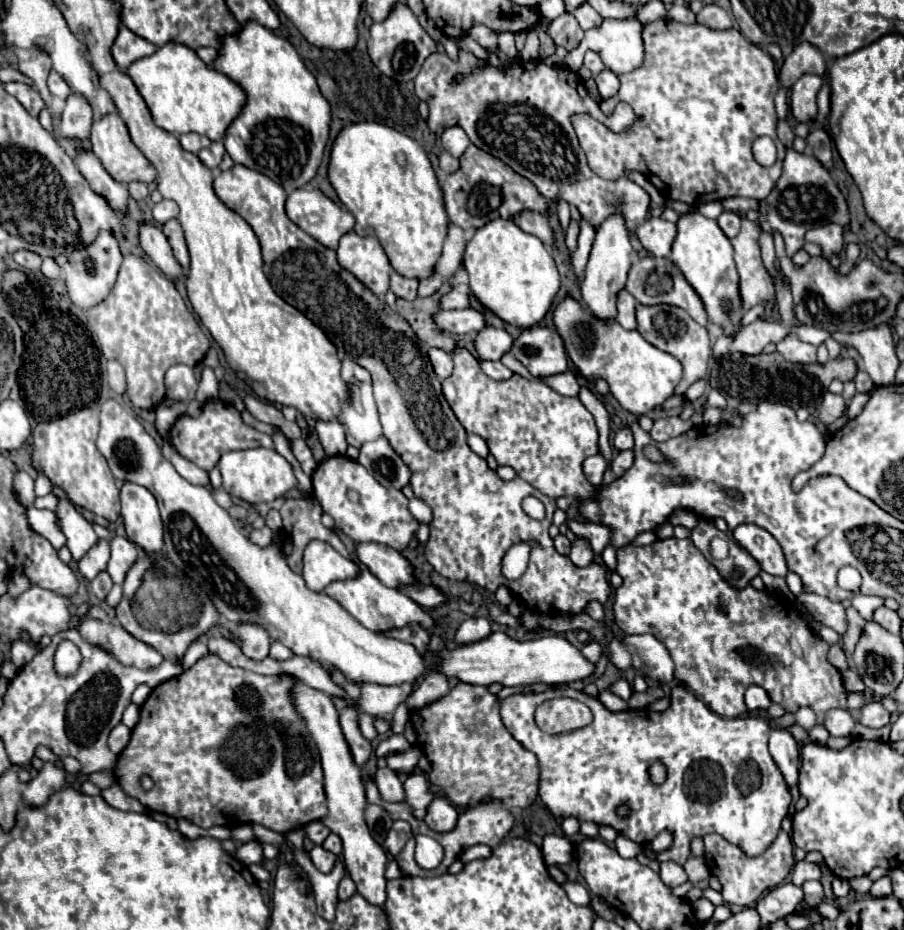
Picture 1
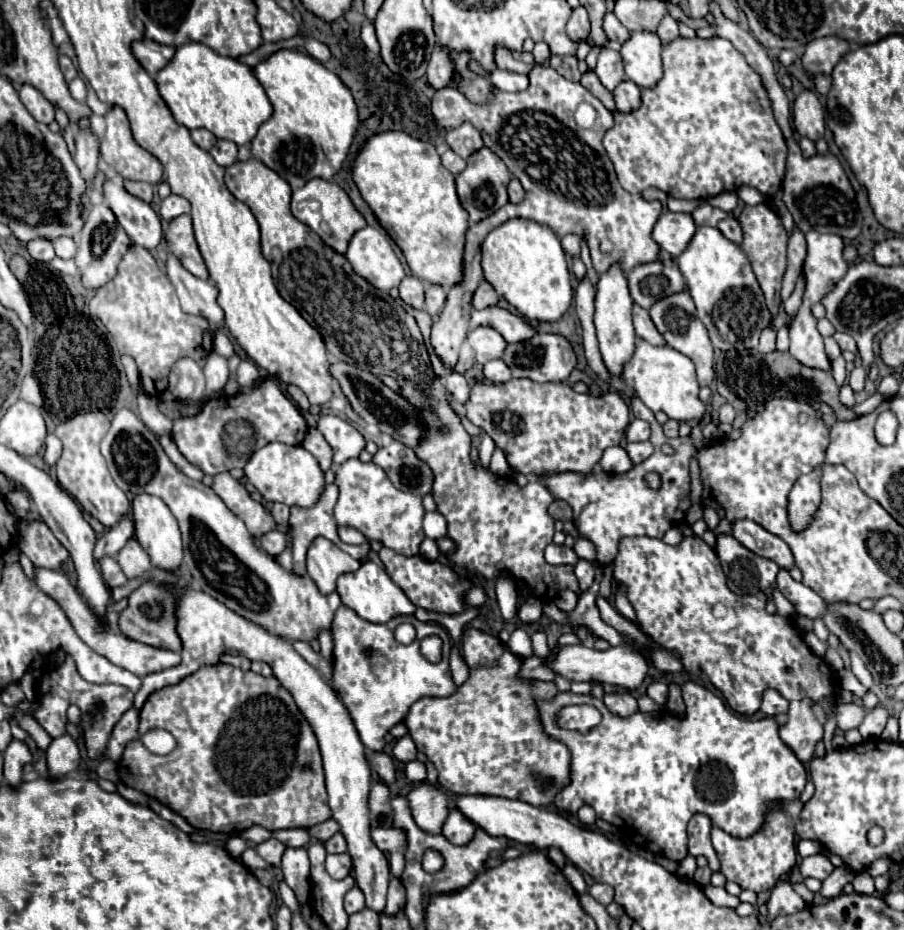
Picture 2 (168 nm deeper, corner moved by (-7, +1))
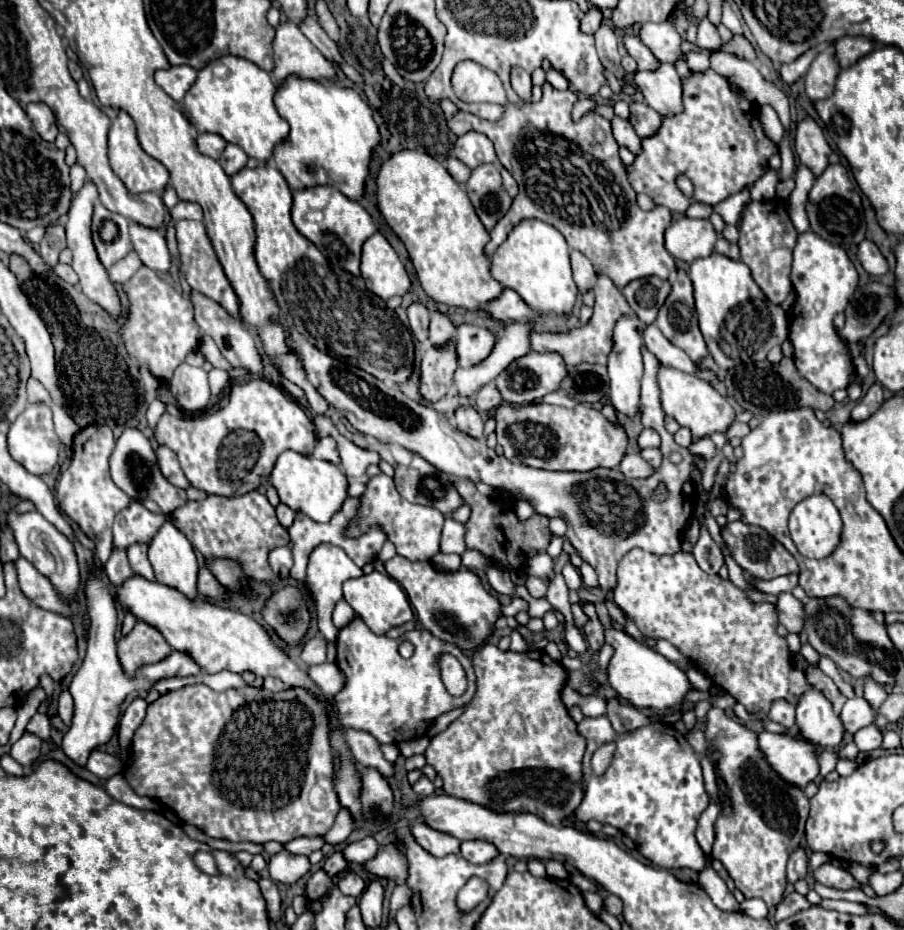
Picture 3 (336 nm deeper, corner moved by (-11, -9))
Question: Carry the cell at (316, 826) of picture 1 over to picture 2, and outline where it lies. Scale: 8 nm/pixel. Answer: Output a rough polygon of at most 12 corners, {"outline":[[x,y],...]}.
{"outline":[[333,818],[309,828],[309,834],[321,842],[339,832]]}

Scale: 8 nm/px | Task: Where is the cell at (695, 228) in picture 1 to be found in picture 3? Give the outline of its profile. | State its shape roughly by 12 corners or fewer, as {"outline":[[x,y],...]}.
{"outline":[[693,260],[699,328],[719,368],[789,336],[741,260]]}

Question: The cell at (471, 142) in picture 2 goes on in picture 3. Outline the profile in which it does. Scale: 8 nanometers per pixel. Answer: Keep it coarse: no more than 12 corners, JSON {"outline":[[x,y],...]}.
{"outline":[[479,132],[459,136],[453,154],[469,168],[497,162],[491,140]]}

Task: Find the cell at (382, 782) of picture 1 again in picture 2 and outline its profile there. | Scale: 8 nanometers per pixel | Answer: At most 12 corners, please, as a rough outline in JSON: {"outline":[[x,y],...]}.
{"outline":[[371,752],[369,766],[385,782],[395,780],[393,758]]}

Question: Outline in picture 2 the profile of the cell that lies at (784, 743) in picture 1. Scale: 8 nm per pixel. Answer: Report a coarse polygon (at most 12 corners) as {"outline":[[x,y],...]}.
{"outline":[[809,698],[793,700],[779,734],[801,762],[809,762],[823,724]]}

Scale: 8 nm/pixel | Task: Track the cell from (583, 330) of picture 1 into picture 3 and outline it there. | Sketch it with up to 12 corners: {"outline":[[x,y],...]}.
{"outline":[[659,364],[663,412],[695,440],[725,432],[731,404],[707,380]]}

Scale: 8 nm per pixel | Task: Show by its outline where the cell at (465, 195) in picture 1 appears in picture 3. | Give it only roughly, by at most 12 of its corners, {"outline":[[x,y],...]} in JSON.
{"outline":[[495,164],[471,172],[467,194],[487,230],[511,206]]}

